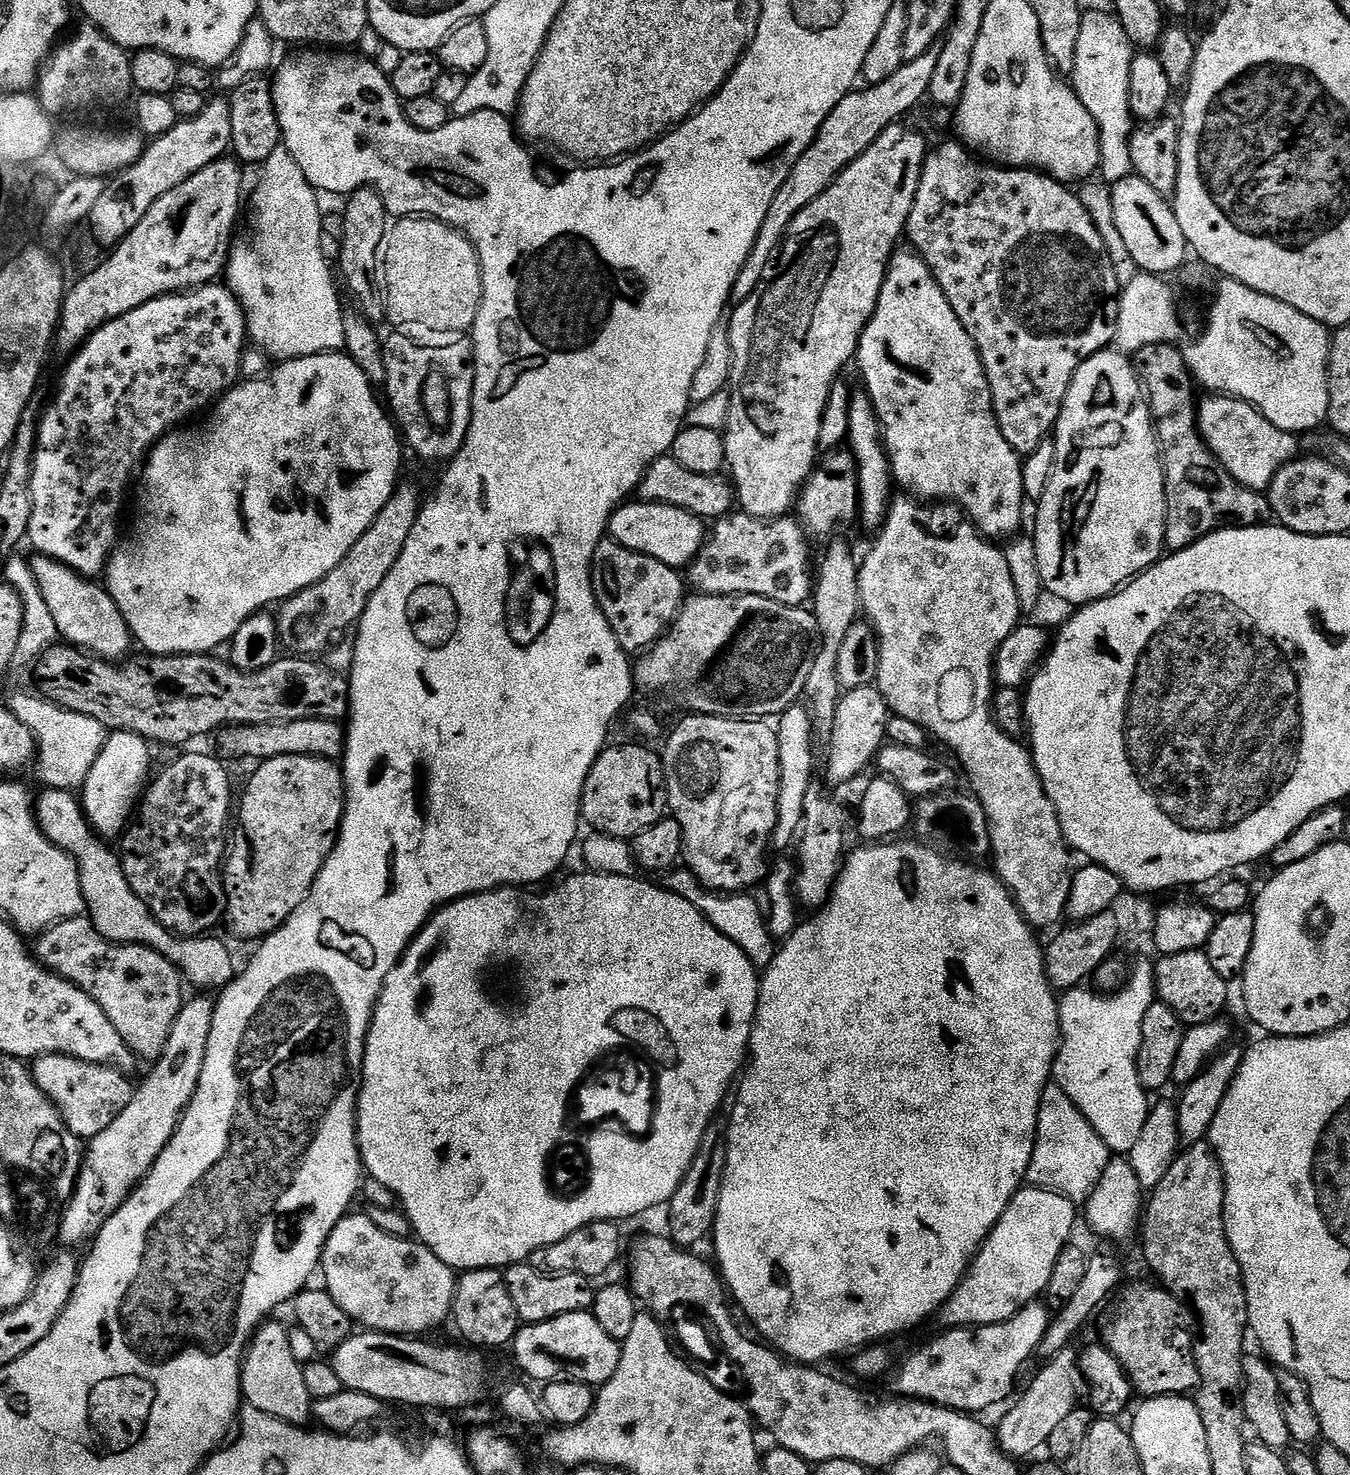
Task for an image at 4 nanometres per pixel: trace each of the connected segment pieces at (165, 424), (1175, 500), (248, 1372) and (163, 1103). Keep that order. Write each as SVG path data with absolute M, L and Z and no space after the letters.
M213 282L202 288L189 290L170 296L160 296L156 300L146 302L138 306L138 310L130 310L130 314L122 314L110 322L106 322L96 332L88 337L87 342L76 349L72 360L64 368L60 376L60 385L56 388L56 400L48 404L44 417L39 417L36 430L36 453L32 455L32 477L30 486L30 498L32 509L30 510L30 526L26 537L27 543L36 547L35 551L41 556L48 556L64 564L70 570L74 570L80 576L96 578L107 569L108 560L116 550L116 545L121 539L120 515L124 512L124 499L128 496L128 487L133 487L138 473L143 469L144 461L148 453L152 451L156 441L167 436L177 426L189 423L191 416L199 417L205 410L211 409L216 401L230 391L241 379L240 367L242 358L249 343L248 320L244 316L244 307L236 296L229 292L223 283Z
M1175 343L1147 344L1134 354L1136 371L1140 373L1141 385L1147 393L1149 408L1156 429L1156 439L1164 465L1164 493L1166 494L1166 530L1164 547L1169 553L1181 552L1203 536L1219 532L1221 528L1258 528L1264 519L1272 516L1272 504L1263 492L1255 492L1242 486L1214 458L1200 433L1198 419L1198 395L1191 372L1184 360L1184 353Z
M265 1322L261 1324L248 1351L244 1354L244 1369L240 1375L240 1389L247 1407L262 1410L287 1424L307 1425L313 1419L313 1399L306 1390L304 1365L294 1358L290 1350L289 1329L280 1324Z
M200 994L197 1000L192 1000L189 1002L181 1003L180 1013L178 1018L174 1022L174 1026L170 1030L170 1038L166 1042L164 1047L164 1053L160 1056L160 1059L155 1061L151 1065L152 1073L144 1080L144 1085L137 1087L132 1094L132 1101L130 1106L126 1106L126 1110L122 1110L122 1114L118 1114L118 1118L114 1118L114 1122L110 1122L110 1126L106 1126L106 1130L102 1130L102 1134L91 1137L87 1141L86 1151L84 1153L84 1165L80 1167L80 1177L76 1180L76 1192L72 1195L72 1201L68 1203L67 1208L64 1209L64 1215L60 1221L60 1235L59 1239L61 1241L65 1240L68 1244L76 1244L79 1240L88 1240L91 1241L95 1237L96 1233L100 1231L100 1228L103 1227L104 1223L118 1211L126 1201L128 1197L132 1195L134 1189L143 1181L144 1177L147 1176L148 1172L154 1166L154 1162L162 1154L162 1150L170 1142L170 1138L175 1134L177 1126L180 1125L180 1118L182 1113L188 1109L188 1103L194 1098L196 1093L196 1087L200 1081L200 1075L202 1074L202 1066L206 1062L206 1046L210 1042L210 1026L214 1022L214 1010L216 1009L215 1003L210 999L207 1000L207 995Z

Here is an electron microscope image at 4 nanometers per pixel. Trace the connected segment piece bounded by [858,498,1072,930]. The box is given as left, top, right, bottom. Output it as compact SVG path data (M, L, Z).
M893 499L887 516L884 517L884 527L875 533L876 541L868 552L868 557L862 560L858 568L860 581L860 607L867 623L876 632L876 640L880 643L880 661L878 662L878 674L876 684L880 693L886 698L889 709L895 715L902 718L910 718L910 722L918 722L918 726L925 728L933 737L936 736L948 748L953 748L960 755L960 764L968 771L975 789L974 795L984 807L984 813L988 819L988 833L992 843L992 852L996 856L994 871L1001 882L1008 888L1012 899L1020 908L1025 920L1032 925L1033 929L1048 928L1051 924L1059 925L1060 919L1065 919L1068 911L1068 899L1070 898L1070 886L1072 885L1072 872L1068 868L1069 845L1064 839L1064 831L1060 825L1060 819L1056 813L1054 802L1044 789L1044 783L1036 773L1036 766L1032 762L1032 753L1027 747L1024 748L1009 733L1003 732L997 726L992 715L992 699L994 697L994 661L1002 642L1010 638L1010 634L1021 623L1022 609L1018 602L1018 590L1014 590L1014 578L1010 578L1010 566L1006 562L1003 551L995 548L991 539L985 538L980 529L963 515L961 509L955 506L929 506L924 502L912 500Z

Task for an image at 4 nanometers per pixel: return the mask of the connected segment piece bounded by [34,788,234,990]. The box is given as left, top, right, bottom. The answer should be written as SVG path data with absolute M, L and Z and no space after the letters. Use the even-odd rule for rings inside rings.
M48 788L44 791L34 804L36 820L48 840L75 857L86 914L104 940L113 944L142 944L156 950L179 969L187 983L189 981L194 987L200 988L196 990L220 990L231 984L234 966L227 946L215 936L180 937L165 930L153 917L148 904L130 889L119 855L96 835L79 799L75 799L75 795L67 789Z

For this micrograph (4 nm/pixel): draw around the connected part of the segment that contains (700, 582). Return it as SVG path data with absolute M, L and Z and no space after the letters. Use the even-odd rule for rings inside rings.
M733 510L711 525L700 553L687 565L686 580L705 596L761 596L791 608L807 605L814 591L814 562L808 553L809 537L795 519L759 520L742 510Z

